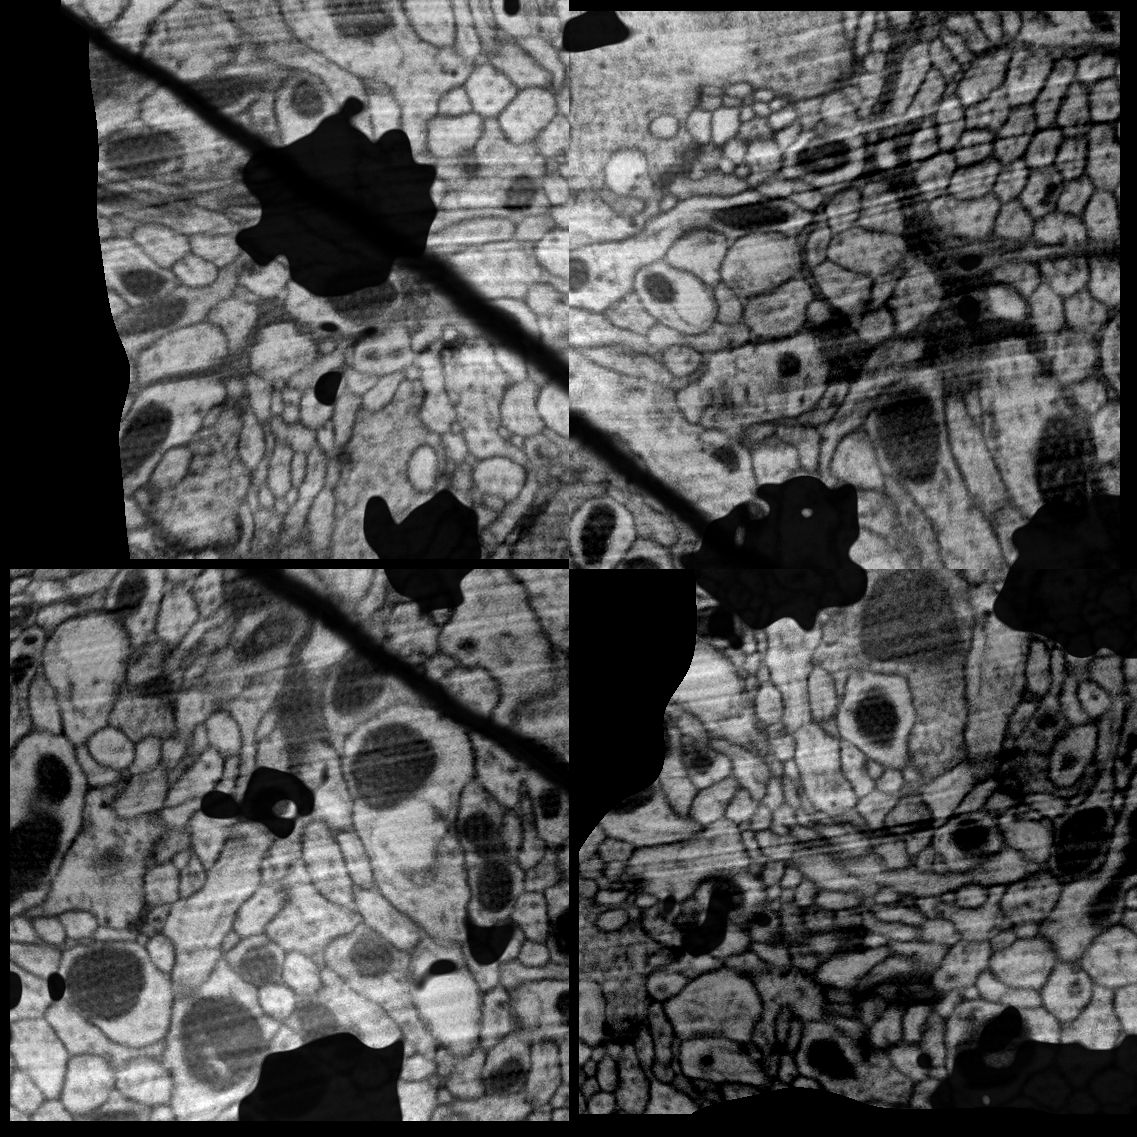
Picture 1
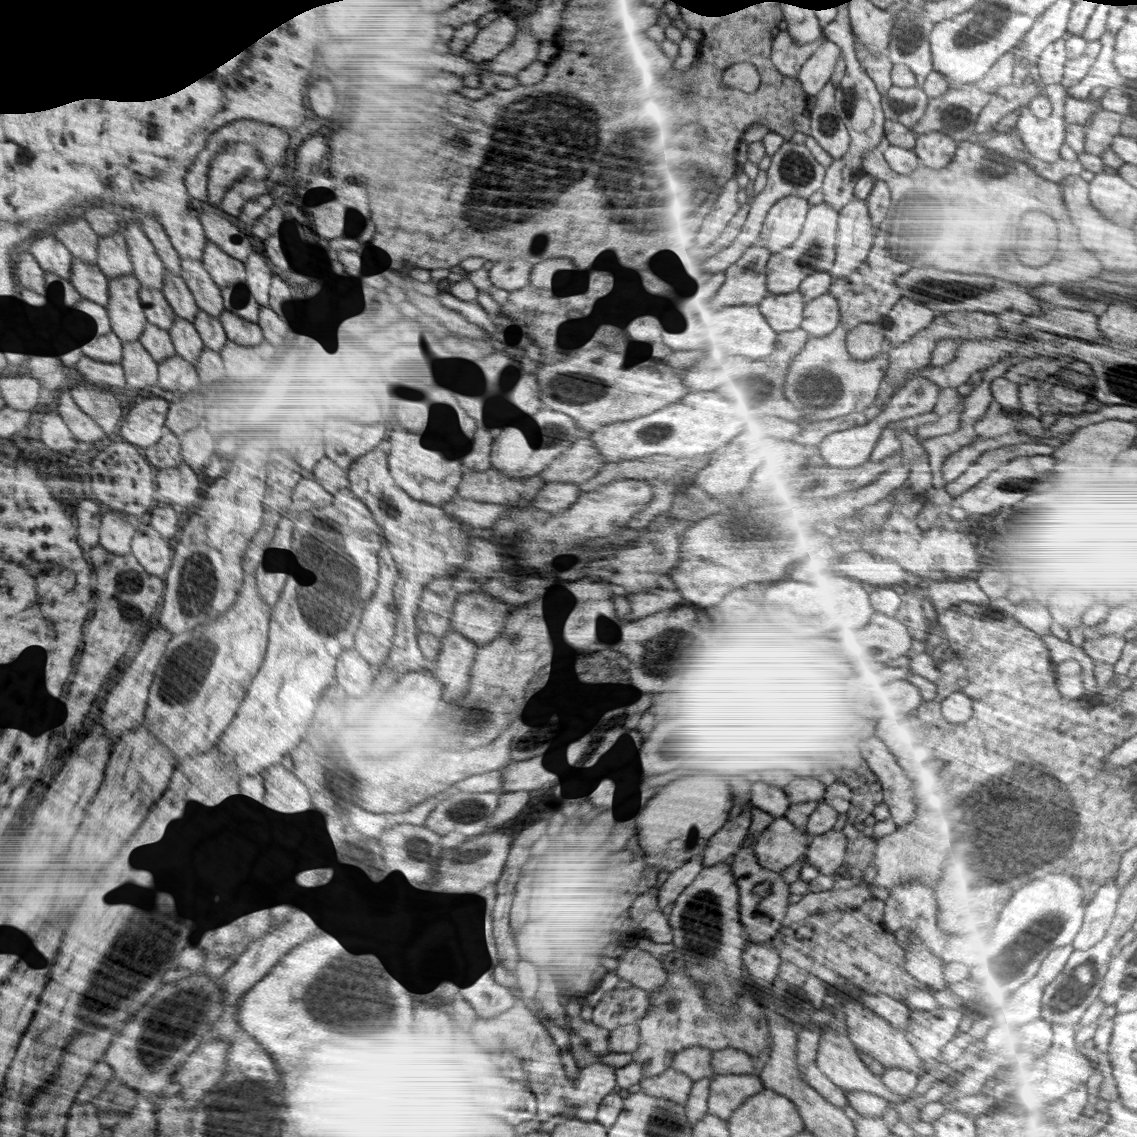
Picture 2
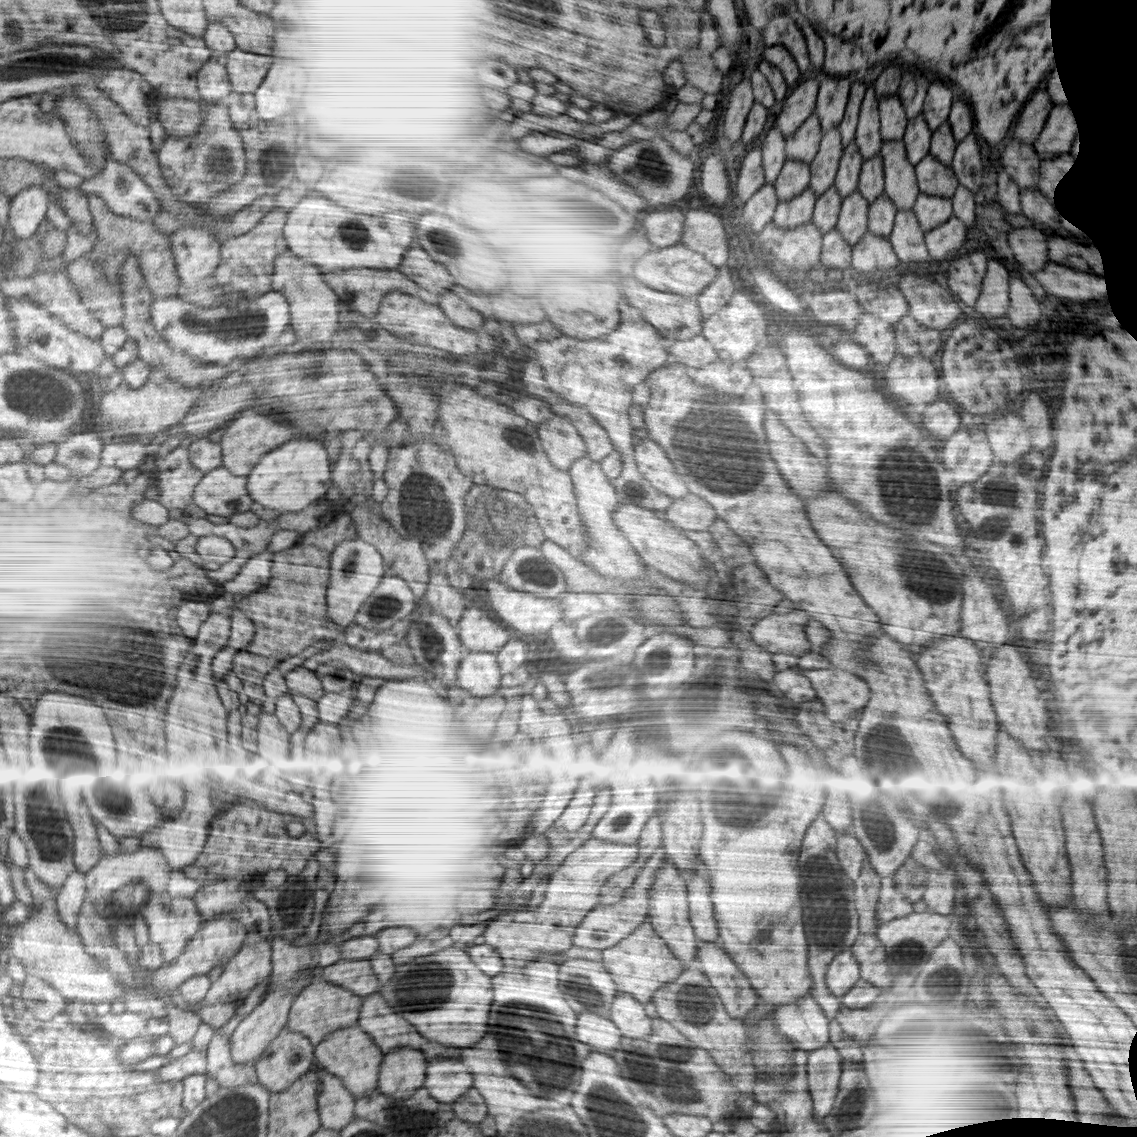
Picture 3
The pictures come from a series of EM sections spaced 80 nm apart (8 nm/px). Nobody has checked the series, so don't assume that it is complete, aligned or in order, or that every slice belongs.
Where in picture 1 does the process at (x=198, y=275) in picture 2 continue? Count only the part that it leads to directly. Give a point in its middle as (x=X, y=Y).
(x=1011, y=141)

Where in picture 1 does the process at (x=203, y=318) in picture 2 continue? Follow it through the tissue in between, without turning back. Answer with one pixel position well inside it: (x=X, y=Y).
(x=1013, y=179)

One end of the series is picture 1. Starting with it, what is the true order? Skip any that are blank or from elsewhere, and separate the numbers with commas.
1, 3, 2

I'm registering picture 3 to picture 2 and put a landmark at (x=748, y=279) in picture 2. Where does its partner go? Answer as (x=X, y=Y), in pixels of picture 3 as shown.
(x=284, y=35)

